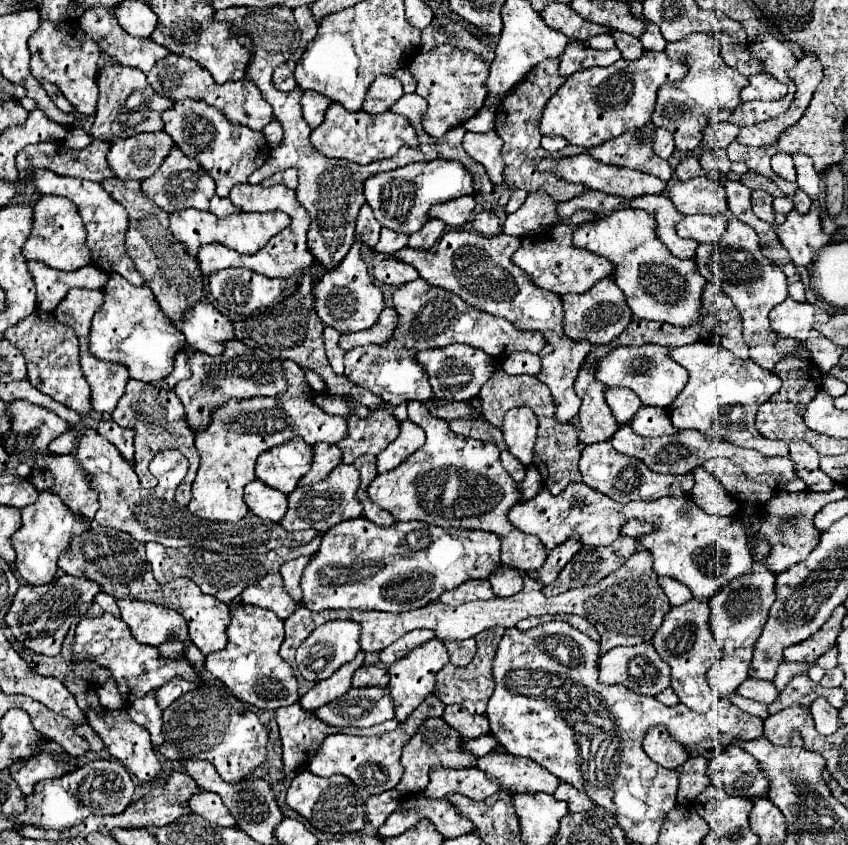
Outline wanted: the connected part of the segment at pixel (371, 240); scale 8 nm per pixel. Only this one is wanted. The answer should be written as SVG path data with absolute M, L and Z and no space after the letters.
M364 203L360 213L358 213L358 219L356 219L356 237L368 245L368 247L374 247L378 243L378 235L380 235L380 229L382 225L374 219L372 215L372 209Z

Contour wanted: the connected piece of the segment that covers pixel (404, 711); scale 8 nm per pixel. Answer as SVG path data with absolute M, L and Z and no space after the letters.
M432 639L430 643L424 643L422 647L418 647L418 651L412 651L410 655L406 655L404 659L398 659L396 663L392 663L386 673L390 677L390 699L394 703L396 709L396 719L402 721L410 715L410 711L414 711L414 707L418 707L418 703L422 703L422 699L426 695L432 693L434 689L434 675L448 663L448 653L446 647L440 639Z

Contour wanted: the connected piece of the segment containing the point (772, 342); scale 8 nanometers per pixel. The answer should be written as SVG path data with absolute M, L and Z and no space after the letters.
M724 207L720 213L728 221L726 233L722 235L722 239L718 243L698 245L698 253L694 259L696 259L696 265L698 265L698 271L702 273L702 277L706 277L714 285L718 285L732 299L732 303L738 307L742 321L744 321L744 341L750 347L750 359L766 369L772 369L780 359L790 357L790 355L798 357L798 359L812 361L812 355L808 349L806 351L800 349L796 353L786 353L786 355L776 353L776 335L770 329L768 313L788 297L786 277L774 261L766 259L760 253L758 235L752 227L738 221L736 215L728 207Z

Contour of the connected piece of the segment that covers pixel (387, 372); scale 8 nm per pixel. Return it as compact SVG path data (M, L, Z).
M422 277L398 287L398 291L394 293L394 309L398 309L400 321L390 345L364 345L358 349L350 349L344 355L346 377L370 389L374 395L382 397L390 405L400 405L410 399L434 399L428 375L414 357L422 339L420 333L444 333L444 345L462 343L496 357L508 357L516 351L534 353L534 331L520 331L506 319L478 311L476 307L464 303L452 291L430 287L428 283L424 283Z

